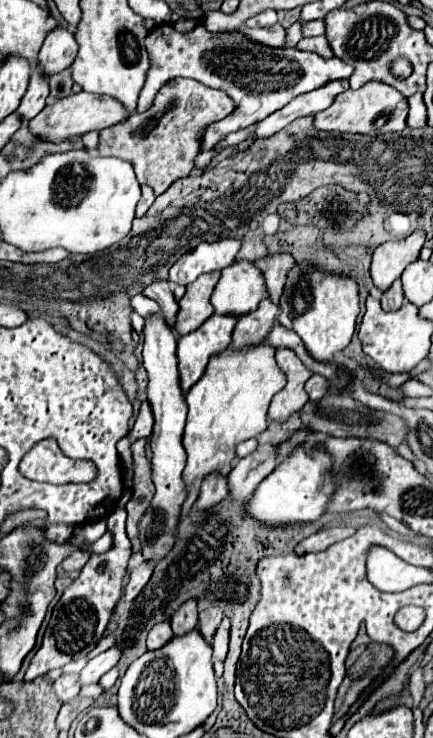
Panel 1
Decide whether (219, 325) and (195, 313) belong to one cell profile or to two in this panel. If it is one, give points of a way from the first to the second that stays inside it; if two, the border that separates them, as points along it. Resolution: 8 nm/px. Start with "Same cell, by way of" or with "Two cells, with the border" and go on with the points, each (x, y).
Two cells, with the border (178, 336), (185, 336), (197, 330), (215, 313)

